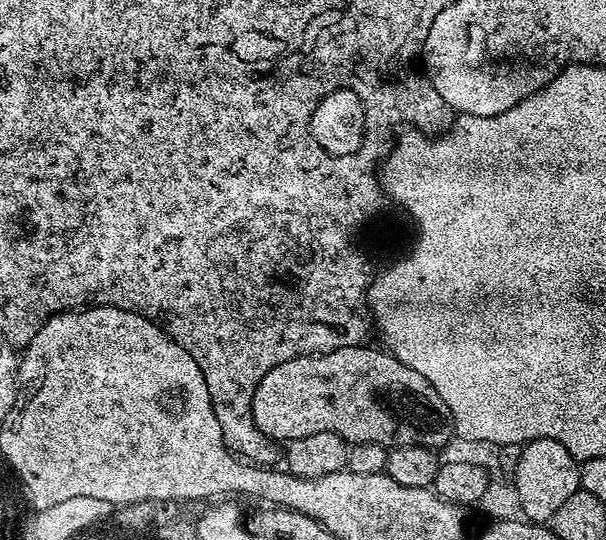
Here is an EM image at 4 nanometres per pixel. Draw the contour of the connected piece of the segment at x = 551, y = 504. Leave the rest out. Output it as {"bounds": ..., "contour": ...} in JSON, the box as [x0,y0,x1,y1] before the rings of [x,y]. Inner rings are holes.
{"bounds":[512,438,580,522],"contour":[[[540,438],[539,440],[531,440],[525,445],[520,454],[519,465],[516,466],[515,476],[512,481],[512,489],[518,495],[518,504],[522,507],[521,515],[530,522],[549,522],[552,514],[556,514],[556,510],[560,510],[560,506],[564,506],[564,502],[568,502],[568,498],[572,498],[572,494],[576,494],[580,490],[580,464],[575,460],[572,454],[568,454],[568,450],[564,450],[564,446],[560,446],[560,442],[556,442],[552,438]]]}

